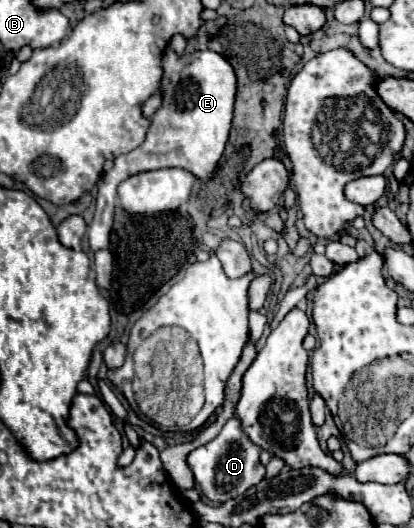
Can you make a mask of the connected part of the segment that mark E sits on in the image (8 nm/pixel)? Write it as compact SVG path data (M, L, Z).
M166 46L162 56L162 70L162 106L150 118L150 128L144 142L132 152L118 156L114 160L114 168L102 174L98 182L96 214L88 226L90 248L94 252L108 248L114 214L112 204L116 200L116 188L124 178L160 168L184 168L196 178L208 178L214 172L228 142L236 96L236 74L232 66L212 50L198 50L192 54L184 52L178 56L170 46Z

